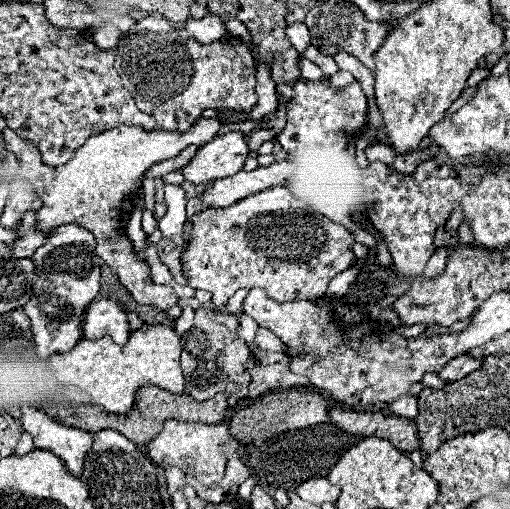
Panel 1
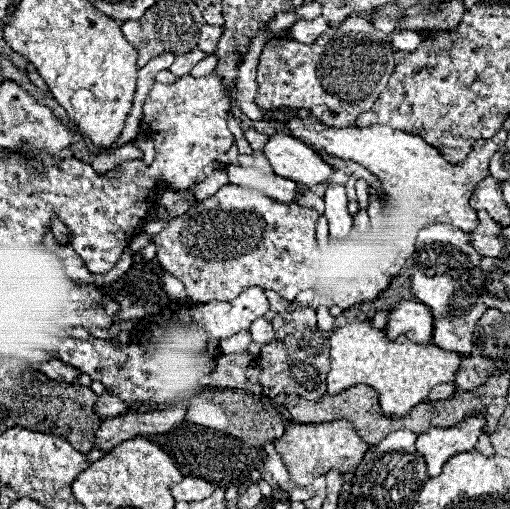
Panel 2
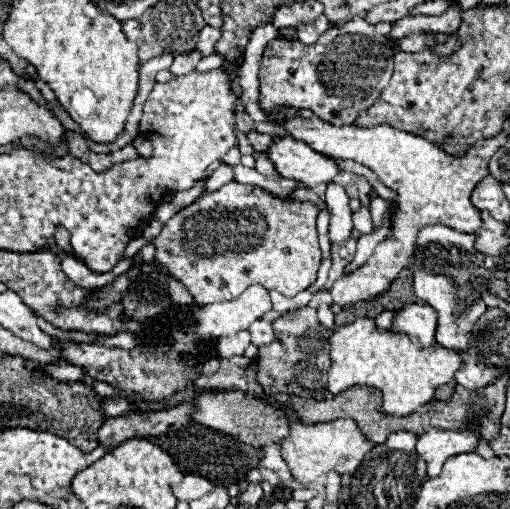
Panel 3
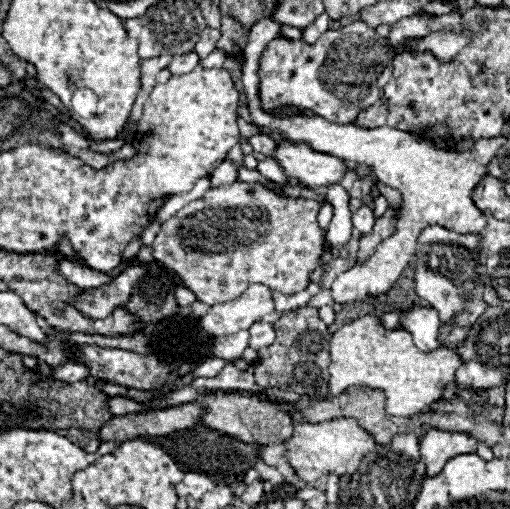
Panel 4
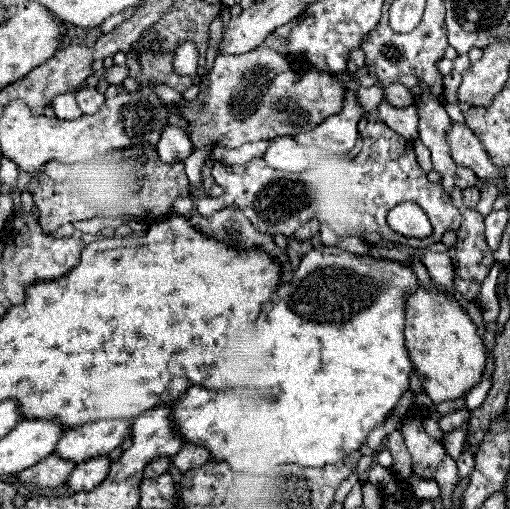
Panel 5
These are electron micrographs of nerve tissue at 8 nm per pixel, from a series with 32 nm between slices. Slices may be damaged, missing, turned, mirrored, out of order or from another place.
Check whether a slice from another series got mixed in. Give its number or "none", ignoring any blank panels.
5

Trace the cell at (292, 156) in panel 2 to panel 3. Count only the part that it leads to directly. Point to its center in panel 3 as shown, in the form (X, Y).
(292, 158)

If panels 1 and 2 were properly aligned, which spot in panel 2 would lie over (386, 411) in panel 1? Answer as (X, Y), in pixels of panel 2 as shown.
(123, 411)

